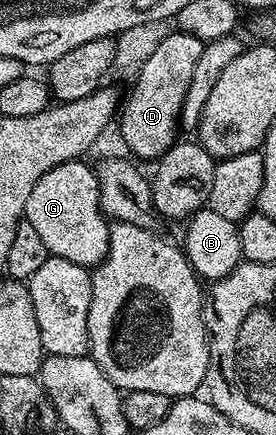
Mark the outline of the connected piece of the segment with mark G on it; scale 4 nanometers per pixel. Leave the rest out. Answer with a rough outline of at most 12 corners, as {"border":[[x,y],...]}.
{"border":[[96,169],[41,174],[25,219],[50,255],[91,270],[111,224]]}

